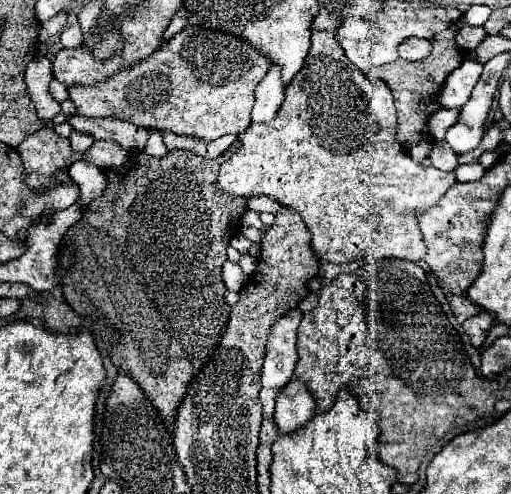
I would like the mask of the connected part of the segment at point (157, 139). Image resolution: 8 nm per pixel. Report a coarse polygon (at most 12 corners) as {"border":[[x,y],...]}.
{"border":[[153,133],[143,151],[151,157],[163,157],[167,147],[161,133]]}

